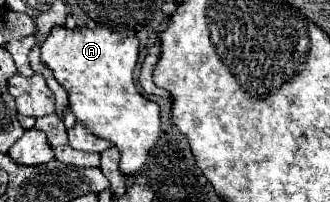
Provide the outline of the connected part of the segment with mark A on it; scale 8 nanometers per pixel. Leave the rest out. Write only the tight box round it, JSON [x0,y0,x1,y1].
[41,27,161,175]

